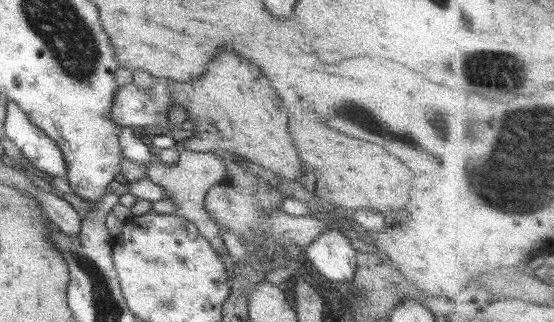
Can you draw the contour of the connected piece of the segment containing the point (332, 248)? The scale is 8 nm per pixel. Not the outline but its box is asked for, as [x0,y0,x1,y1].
[305,228,359,282]

